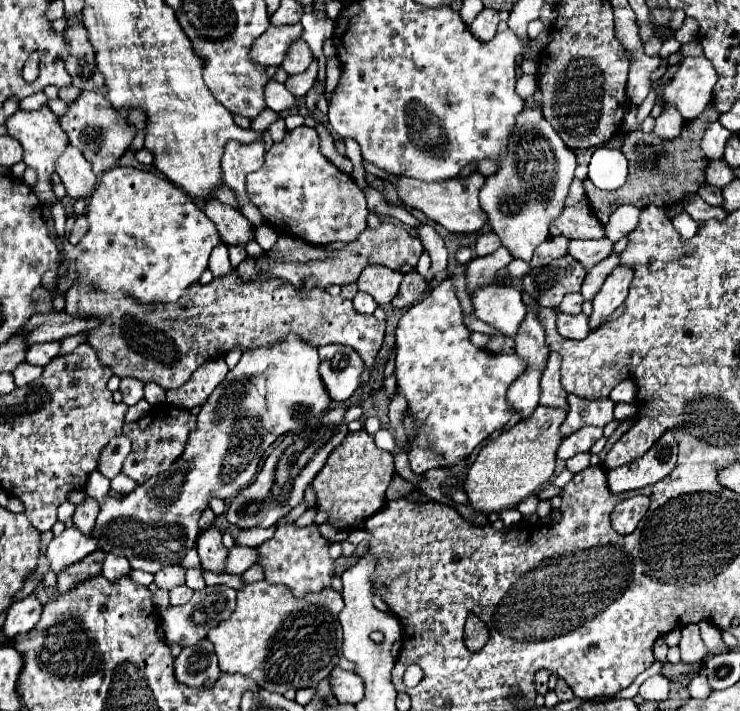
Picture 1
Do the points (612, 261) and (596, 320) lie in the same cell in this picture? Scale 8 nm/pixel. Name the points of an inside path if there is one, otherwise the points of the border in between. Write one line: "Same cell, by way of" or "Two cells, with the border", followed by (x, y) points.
Two cells, with the border (592, 301), (598, 290), (602, 287), (602, 284), (606, 281), (608, 274), (619, 265)

